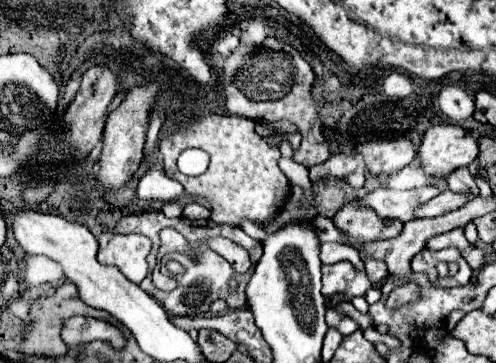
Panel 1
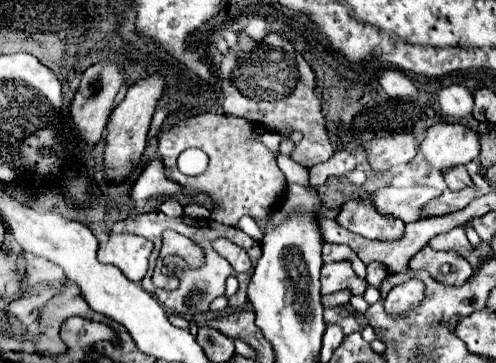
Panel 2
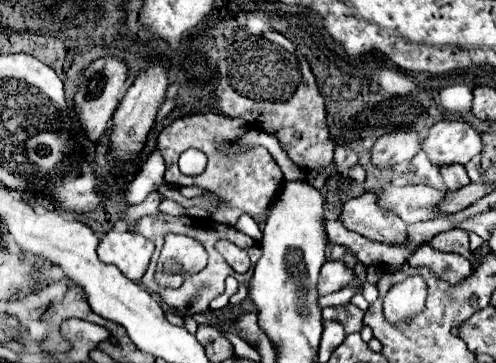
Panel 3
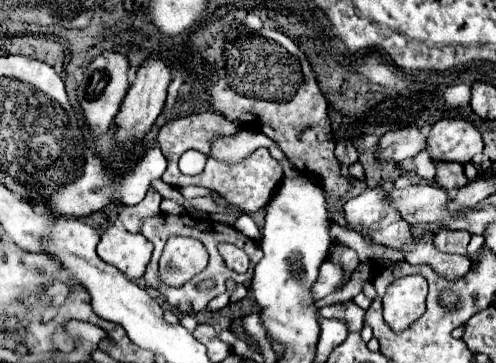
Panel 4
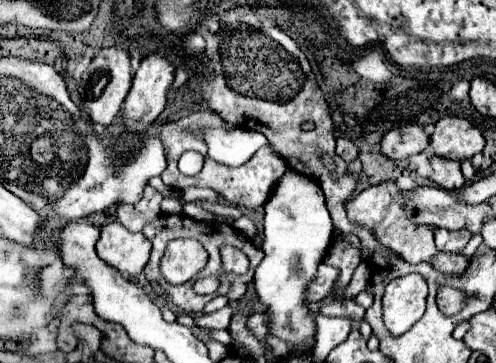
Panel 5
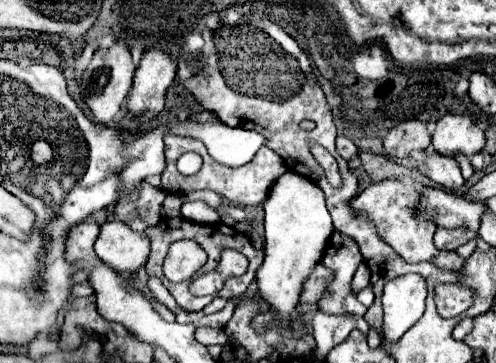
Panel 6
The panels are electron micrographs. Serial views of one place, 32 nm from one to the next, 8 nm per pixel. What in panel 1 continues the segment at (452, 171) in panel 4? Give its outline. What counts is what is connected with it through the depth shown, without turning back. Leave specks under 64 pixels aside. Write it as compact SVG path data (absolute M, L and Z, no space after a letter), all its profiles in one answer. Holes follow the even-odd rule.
M458 168L456 172L452 172L452 176L448 176L448 188L452 192L462 192L470 198L478 196L478 186L476 186L476 178L468 172L468 168Z

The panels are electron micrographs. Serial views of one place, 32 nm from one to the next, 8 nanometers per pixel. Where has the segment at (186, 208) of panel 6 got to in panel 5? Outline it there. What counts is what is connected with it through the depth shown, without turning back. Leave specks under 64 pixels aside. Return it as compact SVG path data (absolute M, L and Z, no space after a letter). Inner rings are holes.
M194 202L184 204L184 214L190 216L190 218L194 218L194 220L214 220L214 218L216 218L212 212L204 210L202 206L198 206L198 204L194 204Z

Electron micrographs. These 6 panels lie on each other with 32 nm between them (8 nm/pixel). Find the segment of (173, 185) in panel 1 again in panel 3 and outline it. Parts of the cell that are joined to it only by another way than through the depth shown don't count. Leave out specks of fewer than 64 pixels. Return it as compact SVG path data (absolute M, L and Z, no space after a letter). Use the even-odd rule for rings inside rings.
M154 152L142 166L140 166L140 172L132 178L132 182L126 186L126 200L130 204L140 204L148 194L152 192L158 192L160 186L166 186L166 188L178 188L178 186L172 186L164 180L164 158Z

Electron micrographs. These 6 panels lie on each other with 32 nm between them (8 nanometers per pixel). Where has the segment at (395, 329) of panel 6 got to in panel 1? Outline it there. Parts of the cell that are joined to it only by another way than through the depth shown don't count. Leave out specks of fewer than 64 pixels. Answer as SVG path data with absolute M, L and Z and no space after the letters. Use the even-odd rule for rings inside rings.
M410 282L410 284L404 284L404 286L398 286L398 288L394 288L386 304L388 304L390 308L400 308L400 306L408 304L410 300L414 300L416 296L418 296L418 286Z

